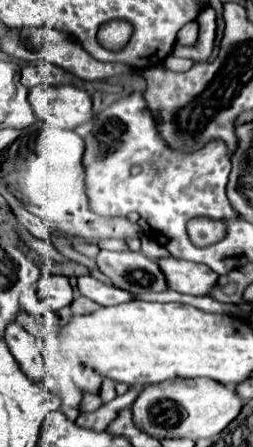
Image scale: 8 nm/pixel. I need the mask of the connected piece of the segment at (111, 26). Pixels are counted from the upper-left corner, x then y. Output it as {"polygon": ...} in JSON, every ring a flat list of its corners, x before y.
{"polygon":[[108,21,100,25,98,41,102,47,122,47,126,45,126,39,130,39,132,27,126,21]]}

